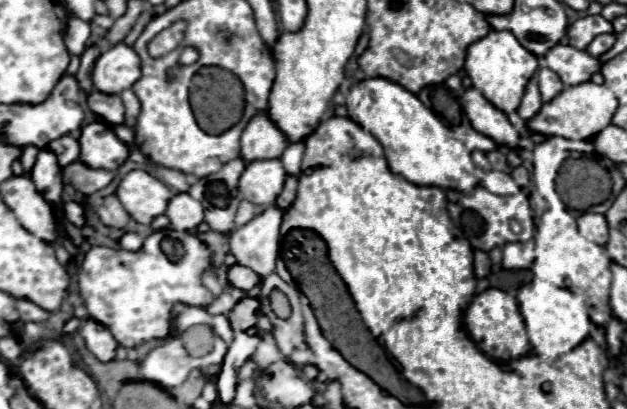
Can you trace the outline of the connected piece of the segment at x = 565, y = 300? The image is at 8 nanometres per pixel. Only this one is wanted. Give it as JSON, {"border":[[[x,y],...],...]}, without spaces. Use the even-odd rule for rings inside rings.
{"border":[[[527,284],[517,292],[517,302],[527,326],[533,352],[539,356],[561,356],[579,346],[589,334],[591,320],[585,302],[565,288],[557,288],[553,284]]]}

